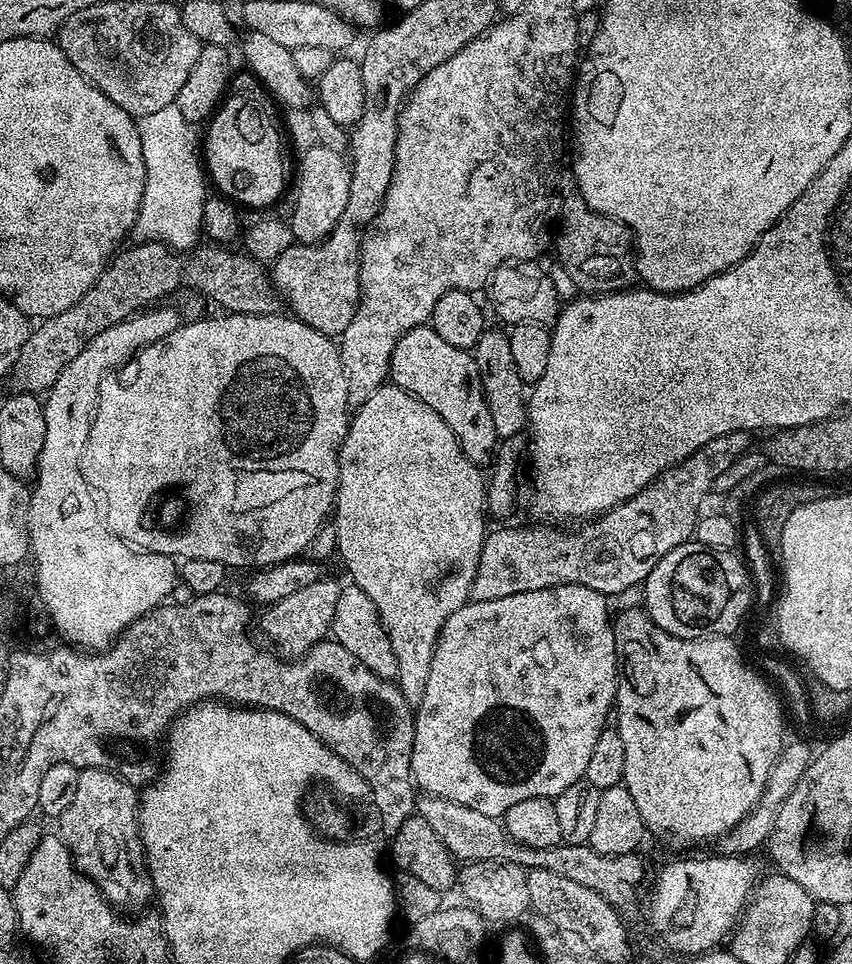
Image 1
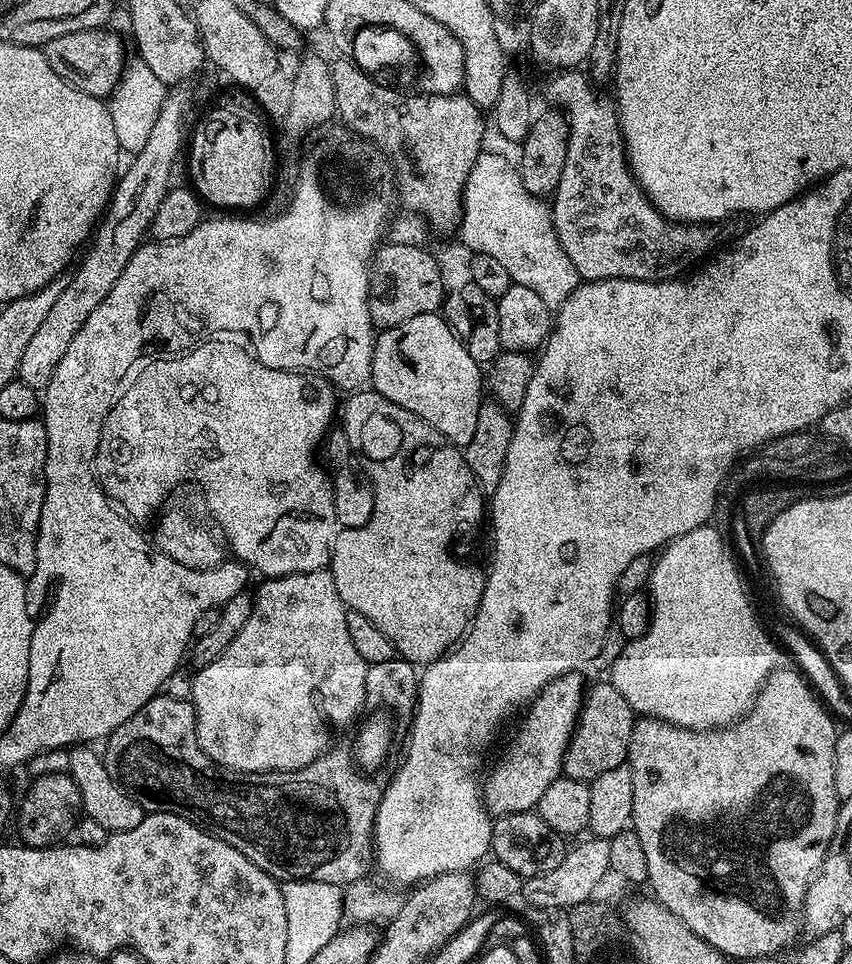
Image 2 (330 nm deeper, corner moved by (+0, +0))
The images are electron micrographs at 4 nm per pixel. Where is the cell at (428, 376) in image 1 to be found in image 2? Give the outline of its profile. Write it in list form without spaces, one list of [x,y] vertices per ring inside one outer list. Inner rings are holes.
[[[418,314],[418,318],[377,331],[370,384],[382,398],[410,410],[457,448],[462,450],[474,438],[482,403],[482,368],[470,358],[443,315]]]

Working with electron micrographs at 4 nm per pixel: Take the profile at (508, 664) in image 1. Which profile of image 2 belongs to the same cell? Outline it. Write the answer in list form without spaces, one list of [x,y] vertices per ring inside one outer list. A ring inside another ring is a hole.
[[[573,674],[563,676],[554,682],[550,682],[541,692],[533,698],[523,713],[524,721],[520,724],[520,729],[512,736],[512,741],[504,748],[504,753],[500,756],[500,761],[487,769],[482,780],[482,795],[484,807],[488,809],[493,817],[514,814],[515,812],[531,812],[536,807],[536,803],[546,794],[546,786],[554,782],[562,775],[564,766],[564,755],[568,749],[570,738],[576,729],[576,723],[580,717],[580,708],[584,705],[584,684],[583,675]]]

